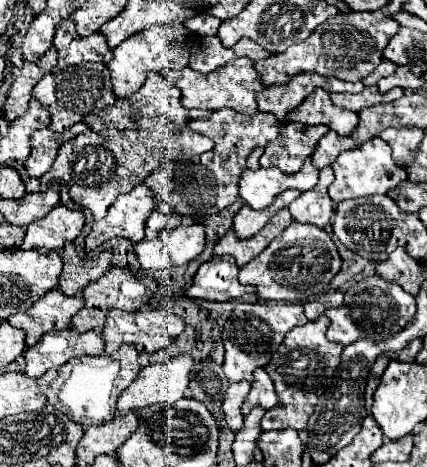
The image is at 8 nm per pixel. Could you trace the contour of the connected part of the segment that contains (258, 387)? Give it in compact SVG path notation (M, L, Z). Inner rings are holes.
M264 369L254 371L254 381L252 381L252 391L246 397L242 405L242 415L248 415L252 407L260 405L262 409L272 409L278 403L278 393L272 385L272 379Z

